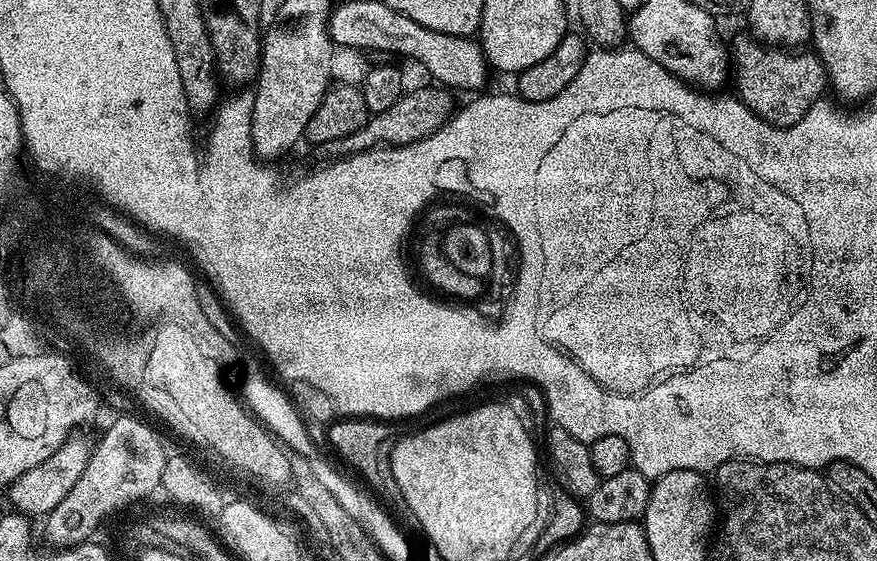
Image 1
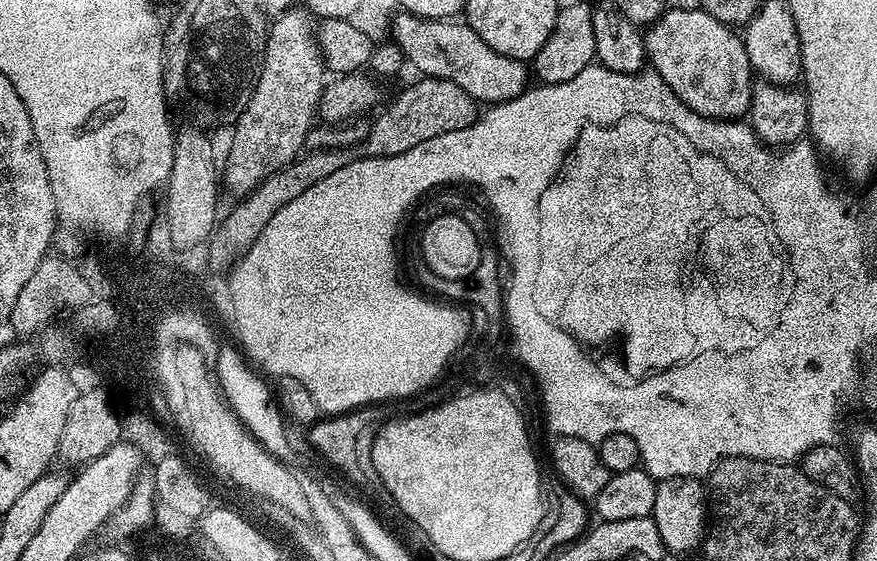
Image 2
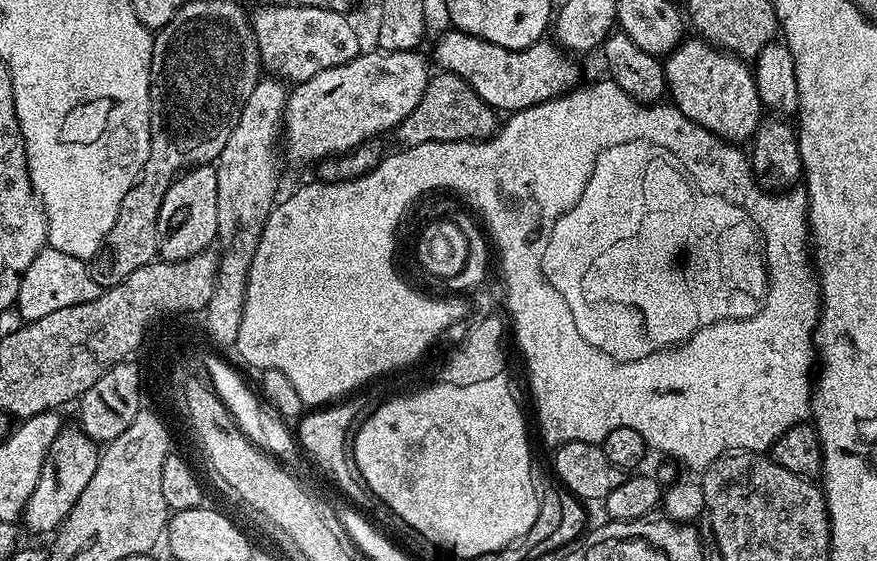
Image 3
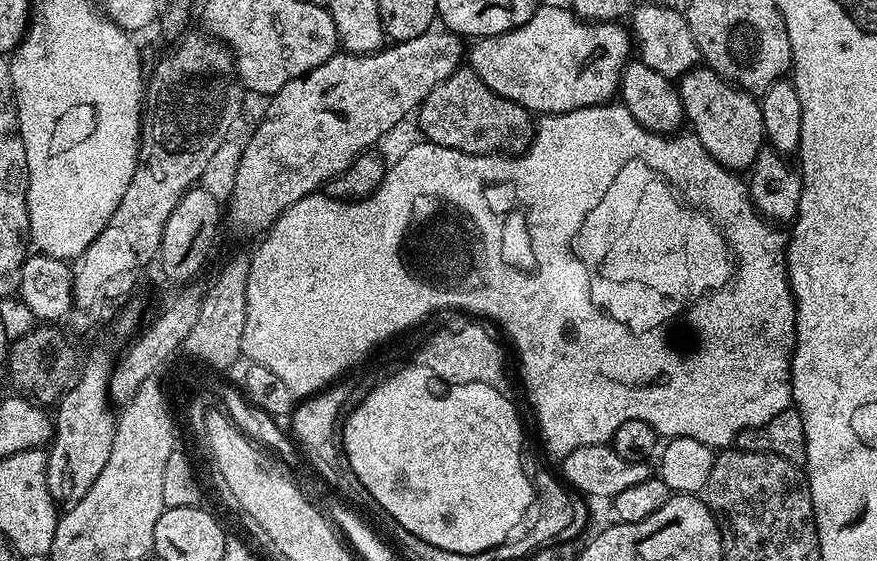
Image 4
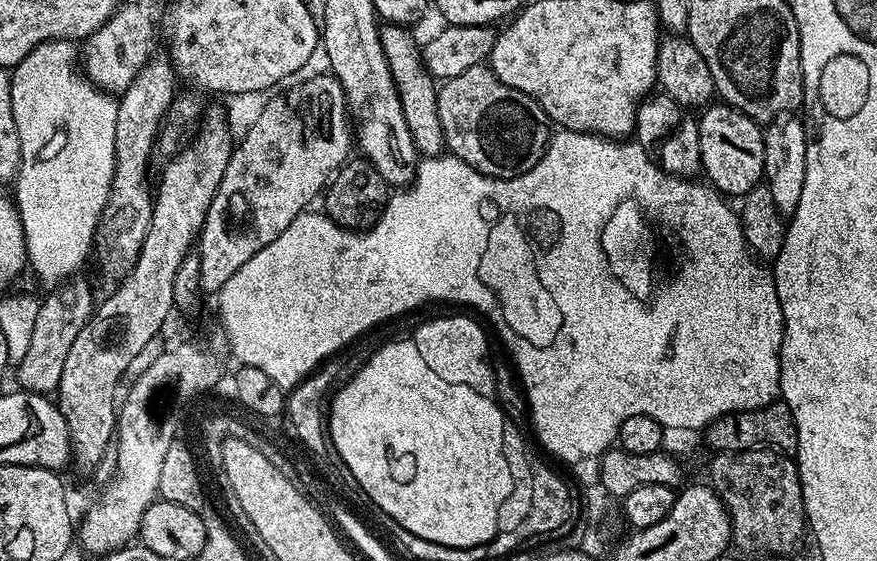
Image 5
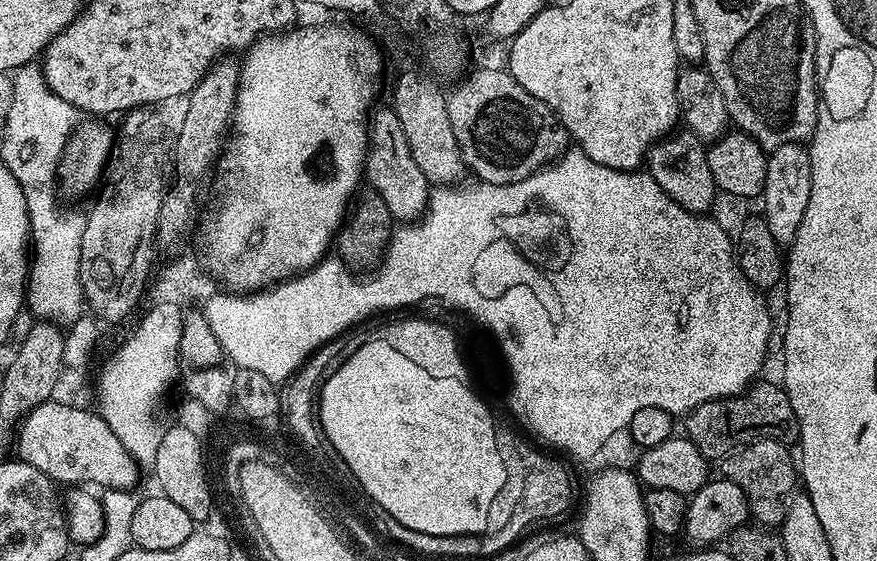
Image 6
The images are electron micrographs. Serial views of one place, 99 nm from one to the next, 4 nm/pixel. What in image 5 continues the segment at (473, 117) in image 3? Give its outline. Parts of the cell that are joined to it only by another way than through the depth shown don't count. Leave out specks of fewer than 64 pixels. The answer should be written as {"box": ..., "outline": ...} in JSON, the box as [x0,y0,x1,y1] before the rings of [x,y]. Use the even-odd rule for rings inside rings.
{"box":[436,63,554,180],"outline":[[[487,63],[470,66],[470,70],[458,74],[458,78],[443,81],[439,85],[436,97],[447,151],[474,170],[499,180],[509,180],[526,174],[544,157],[548,142],[554,135],[553,125],[539,102],[522,94],[522,90],[514,90],[514,86],[506,86],[506,82],[502,82],[493,74]]]}

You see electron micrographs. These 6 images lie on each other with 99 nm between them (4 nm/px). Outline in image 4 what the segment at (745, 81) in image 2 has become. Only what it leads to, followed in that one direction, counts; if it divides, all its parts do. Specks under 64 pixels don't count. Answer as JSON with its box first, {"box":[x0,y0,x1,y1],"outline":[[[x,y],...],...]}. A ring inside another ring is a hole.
{"box":[678,68,765,174],"outline":[[[691,68],[678,81],[680,97],[684,103],[684,114],[691,131],[702,142],[702,146],[722,167],[731,168],[740,174],[751,169],[761,148],[765,147],[764,123],[759,99],[751,92],[729,84],[712,68]]]}

